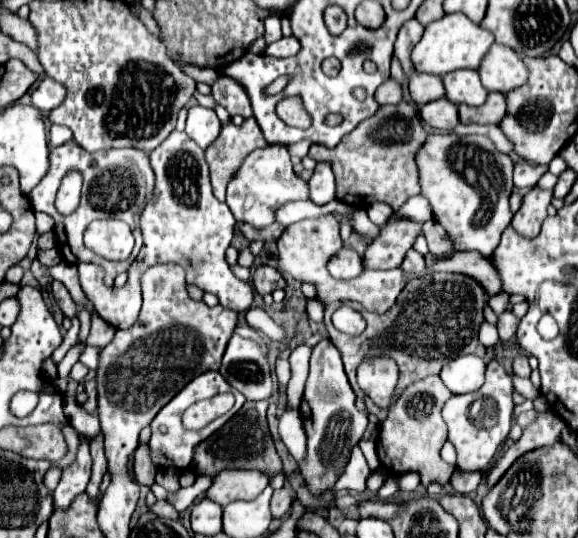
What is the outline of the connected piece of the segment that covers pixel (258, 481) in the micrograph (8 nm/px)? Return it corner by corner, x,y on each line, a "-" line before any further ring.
232,468
214,476
214,482
208,488
206,496
218,502
220,506
226,506
228,502
236,502
236,500
254,500
268,486
268,482
270,478
264,472

